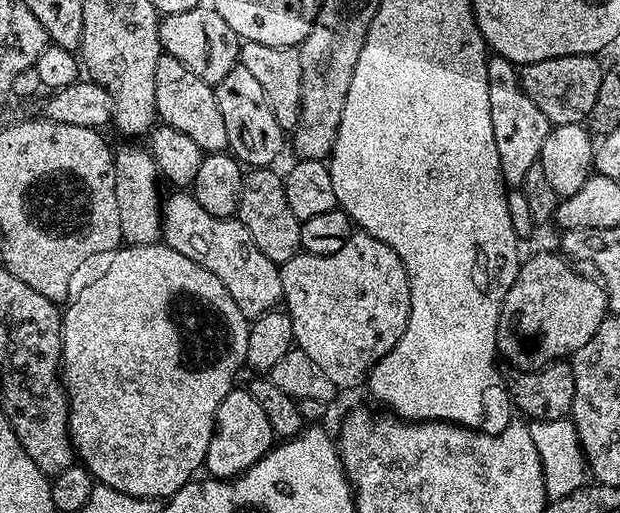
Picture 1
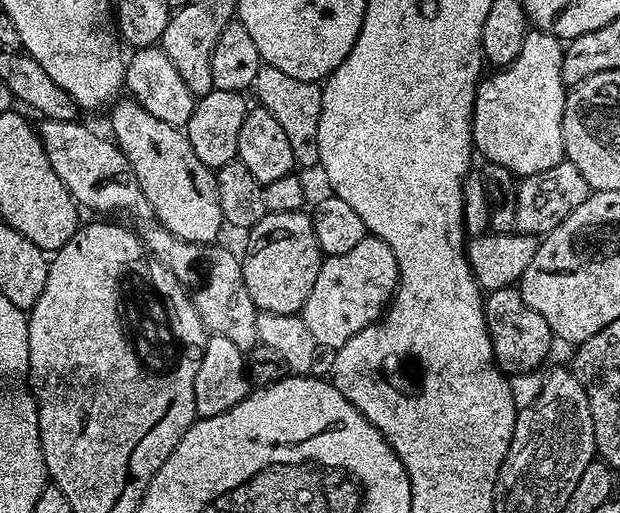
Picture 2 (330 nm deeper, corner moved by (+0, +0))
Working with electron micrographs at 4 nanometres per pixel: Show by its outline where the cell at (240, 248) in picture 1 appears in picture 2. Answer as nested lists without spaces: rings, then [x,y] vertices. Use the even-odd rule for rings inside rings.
[[[41,119],[39,123],[38,133],[40,142],[46,150],[46,158],[50,158],[50,166],[54,166],[54,174],[62,178],[66,190],[76,199],[81,209],[89,208],[92,212],[125,212],[128,216],[149,215],[150,209],[142,194],[142,186],[138,186],[128,159],[124,157],[115,142],[108,138],[103,140],[98,133],[91,132],[86,125],[76,120]]]

